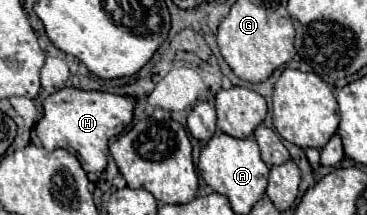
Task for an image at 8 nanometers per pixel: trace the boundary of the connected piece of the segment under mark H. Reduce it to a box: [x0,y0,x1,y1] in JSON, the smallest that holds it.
[35,87,133,173]

